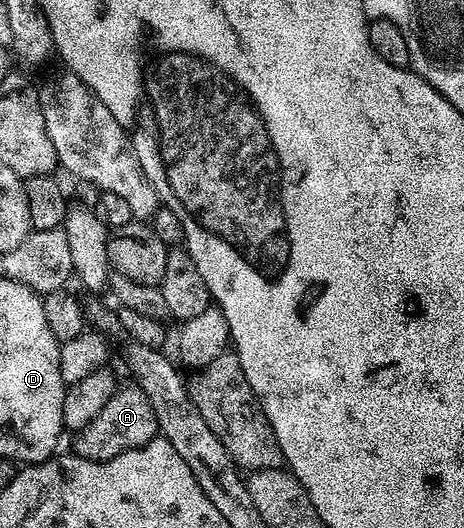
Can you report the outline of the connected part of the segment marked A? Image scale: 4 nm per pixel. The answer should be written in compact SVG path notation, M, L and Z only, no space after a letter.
M129 383L127 387L118 388L117 392L107 399L107 404L87 427L76 430L72 452L78 457L86 457L89 461L106 461L120 453L132 449L142 449L148 441L158 436L155 411L151 411L151 403L147 403L147 395L136 385Z

